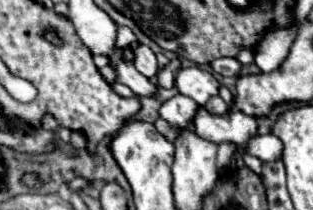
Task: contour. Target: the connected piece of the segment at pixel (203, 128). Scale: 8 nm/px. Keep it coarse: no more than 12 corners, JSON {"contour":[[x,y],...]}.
{"contour":[[197,106],[195,132],[215,144],[235,142],[239,156],[261,174],[259,158],[243,152],[257,134],[255,118],[239,110],[225,114]]}

